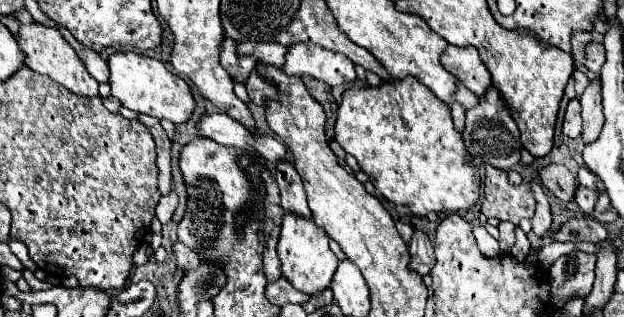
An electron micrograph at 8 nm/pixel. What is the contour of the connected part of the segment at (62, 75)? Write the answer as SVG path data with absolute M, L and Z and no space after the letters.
M37 23L21 27L19 29L19 47L25 53L25 65L31 71L47 75L49 79L63 85L65 89L69 89L77 97L95 97L95 95L99 95L99 83L89 75L89 71L85 69L81 57L77 55L77 51L63 39L63 35L57 29L47 29L47 27L37 25Z

